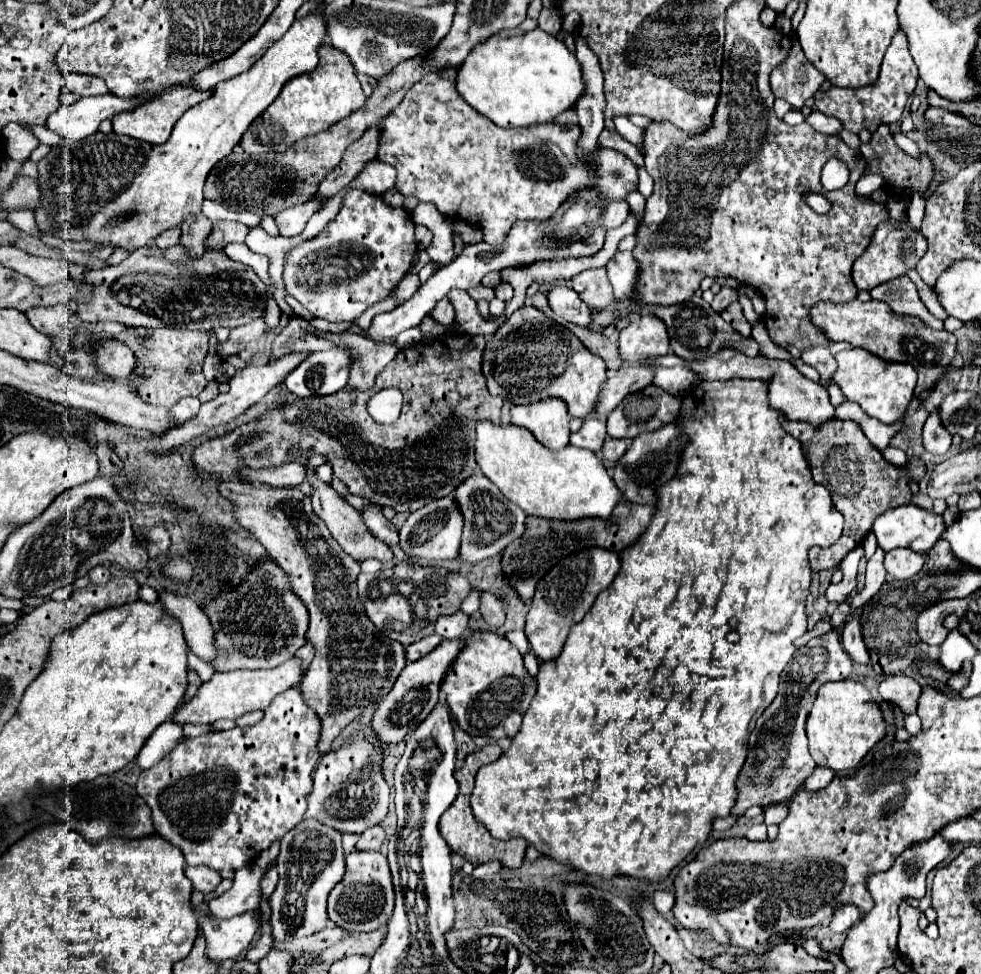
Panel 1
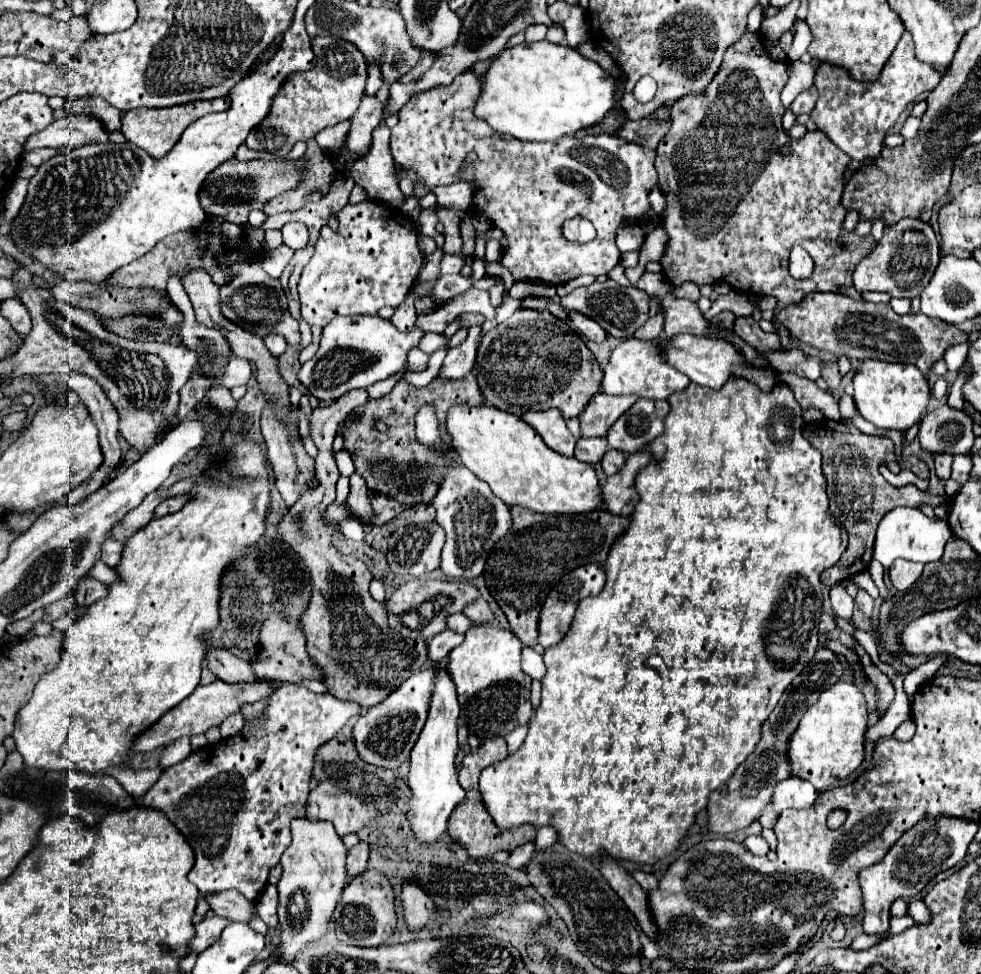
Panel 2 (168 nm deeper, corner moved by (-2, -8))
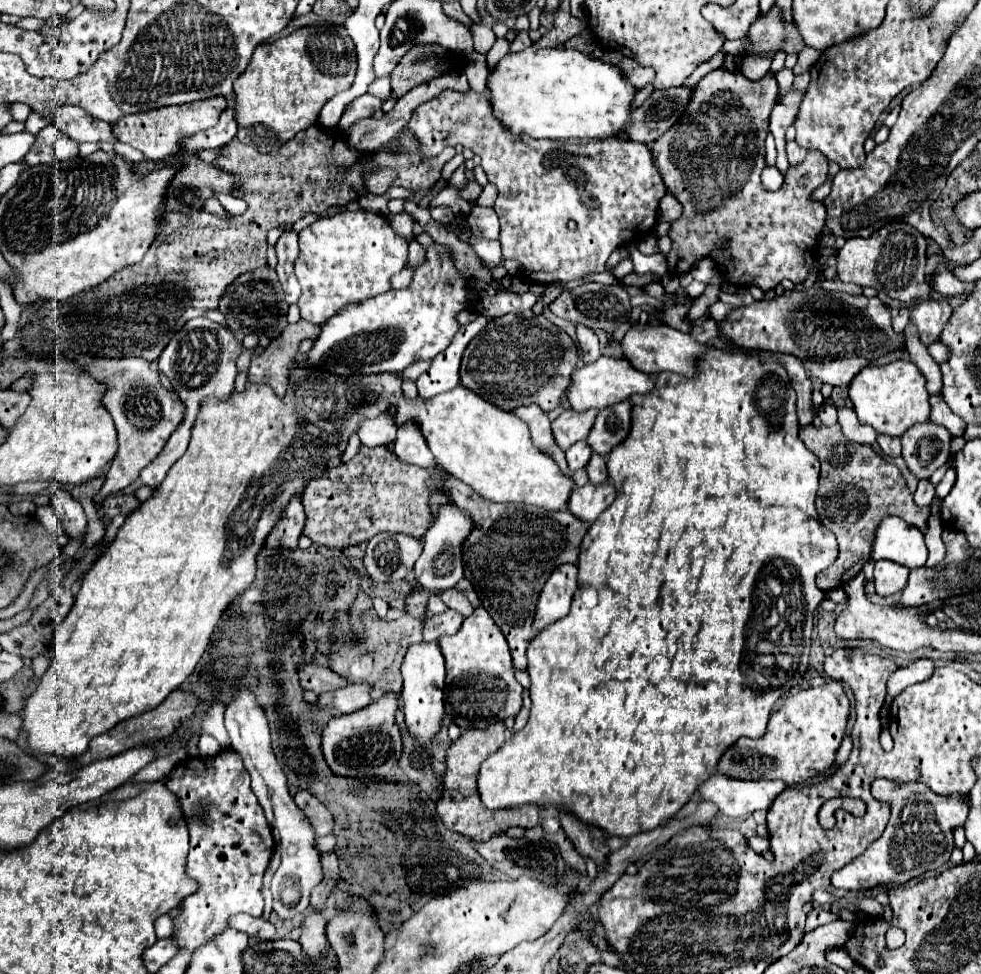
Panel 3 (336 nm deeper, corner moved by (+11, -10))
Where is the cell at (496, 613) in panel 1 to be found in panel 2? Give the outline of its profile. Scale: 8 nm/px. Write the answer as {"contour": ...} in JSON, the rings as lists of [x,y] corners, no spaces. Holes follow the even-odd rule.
{"contour":[[[476,599],[476,601],[468,603],[462,613],[464,613],[474,625],[478,625],[478,623],[492,623],[492,621],[494,621],[494,615],[492,615],[492,611],[490,611],[490,607],[488,607],[488,603],[486,603],[484,599]]]}

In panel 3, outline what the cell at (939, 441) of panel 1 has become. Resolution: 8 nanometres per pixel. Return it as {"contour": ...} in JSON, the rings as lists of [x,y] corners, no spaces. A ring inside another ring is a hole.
{"contour":[[[921,479],[919,481],[919,487],[915,491],[915,503],[917,505],[929,505],[935,497],[935,489],[933,489],[933,483],[929,479]]]}

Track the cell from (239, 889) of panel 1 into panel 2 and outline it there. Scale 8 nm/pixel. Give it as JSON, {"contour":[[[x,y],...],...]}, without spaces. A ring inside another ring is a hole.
{"contour":[[[212,915],[212,917],[204,917],[196,923],[196,933],[188,945],[188,953],[202,953],[208,945],[212,945],[216,941],[216,937],[220,937],[222,929],[230,925],[230,921],[222,921],[222,917]]]}

